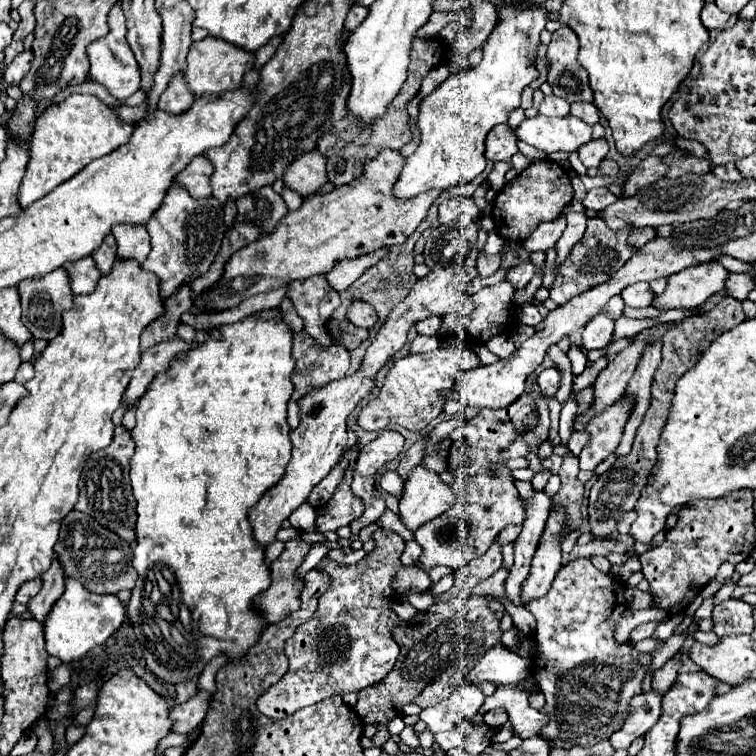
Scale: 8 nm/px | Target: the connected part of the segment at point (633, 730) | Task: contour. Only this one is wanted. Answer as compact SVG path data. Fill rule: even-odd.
M656 689L632 697L632 707L626 723L610 737L614 749L628 749L638 735L644 735L648 729L652 729L652 725L656 725L656 721L660 719L660 709L662 693L656 693Z

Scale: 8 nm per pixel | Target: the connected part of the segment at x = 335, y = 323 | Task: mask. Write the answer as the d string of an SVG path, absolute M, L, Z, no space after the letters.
M330 319L328 325L328 335L332 337L332 341L338 345L344 345L348 351L356 349L366 337L368 337L368 331L366 329L360 329L356 325L352 325L348 319Z

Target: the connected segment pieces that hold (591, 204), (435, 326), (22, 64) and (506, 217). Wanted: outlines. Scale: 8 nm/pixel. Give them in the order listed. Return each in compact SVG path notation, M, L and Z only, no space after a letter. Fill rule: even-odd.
M598 187L598 189L592 189L592 191L586 193L582 205L584 205L586 209L596 209L596 211L600 211L600 209L606 209L608 205L612 205L616 199L618 199L618 197L616 197L608 187Z
M428 317L428 319L424 319L424 321L420 321L420 323L416 323L414 327L416 327L416 331L420 333L420 335L438 335L438 331L440 331L440 325L442 325L442 319L440 317Z
M22 51L12 65L6 69L4 73L4 85L18 85L22 81L22 77L28 73L32 63L32 51Z
M550 159L534 161L526 171L522 171L516 179L504 185L504 189L498 193L494 205L492 205L492 219L494 219L494 231L514 243L522 243L528 239L530 231L538 227L542 221L554 221L562 215L562 211L570 205L574 199L574 189L570 183L570 173Z

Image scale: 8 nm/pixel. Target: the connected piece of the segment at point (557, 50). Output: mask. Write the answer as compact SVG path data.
M562 25L554 35L552 41L548 45L548 83L552 87L552 93L556 97L564 97L566 101L592 101L592 89L588 85L588 73L578 65L576 55L578 55L580 43L576 39L576 33L572 33L572 29L568 29L568 25Z

